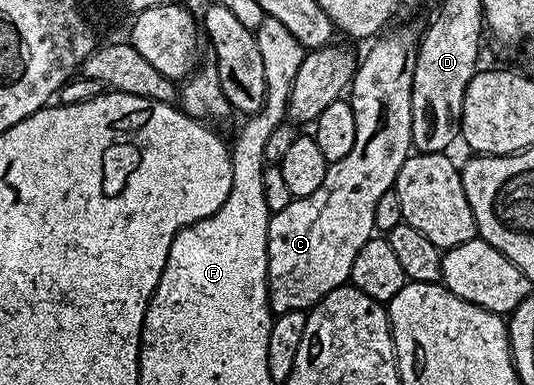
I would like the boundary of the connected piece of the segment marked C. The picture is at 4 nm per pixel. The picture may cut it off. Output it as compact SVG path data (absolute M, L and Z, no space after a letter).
M394 28L381 35L375 41L377 44L356 65L356 75L350 85L350 103L358 134L350 154L328 165L326 178L322 178L322 186L318 186L314 194L297 196L290 206L286 206L286 210L271 213L268 222L268 306L273 313L311 309L321 296L349 283L354 258L358 258L358 250L362 250L362 246L373 239L372 231L377 227L374 206L382 194L393 191L398 170L402 170L402 162L406 162L413 151L412 87L418 32L412 28Z

